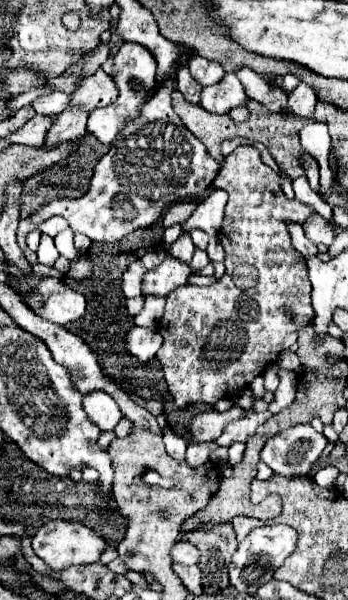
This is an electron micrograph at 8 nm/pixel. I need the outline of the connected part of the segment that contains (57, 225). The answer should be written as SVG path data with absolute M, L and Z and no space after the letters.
M52 216L52 218L48 218L46 222L40 224L40 232L42 234L50 234L50 236L56 236L58 232L62 232L66 228L68 228L68 222L62 216Z

